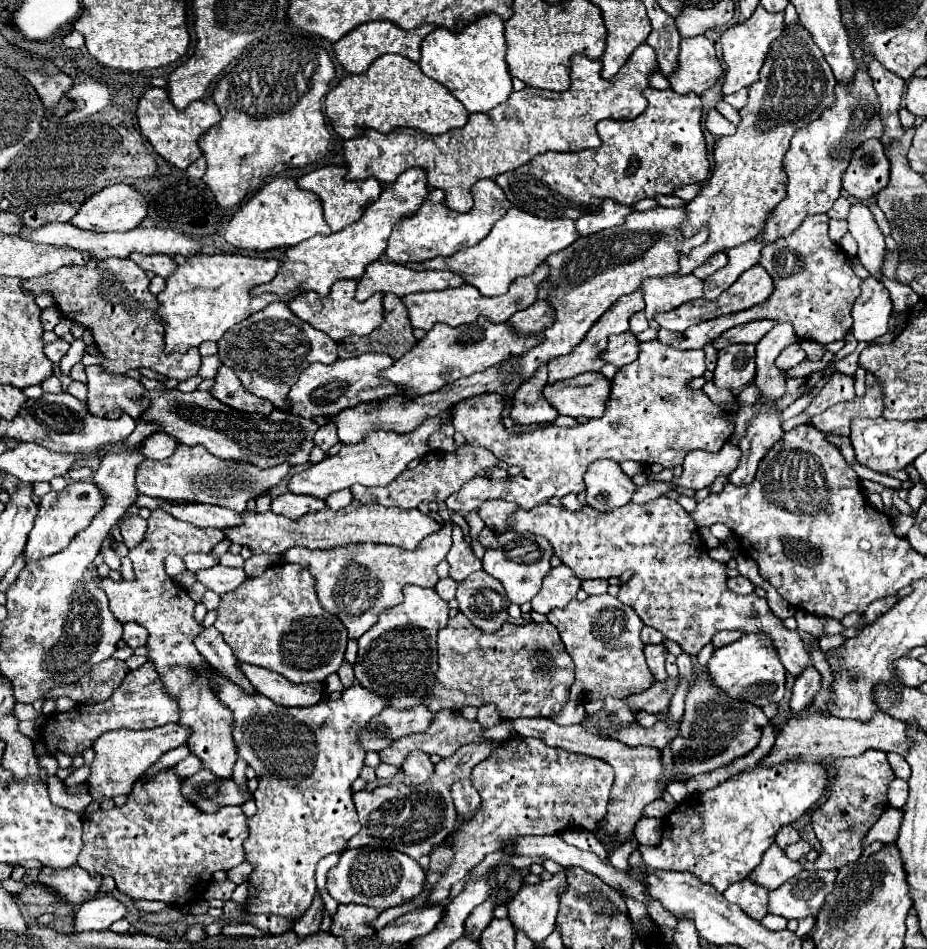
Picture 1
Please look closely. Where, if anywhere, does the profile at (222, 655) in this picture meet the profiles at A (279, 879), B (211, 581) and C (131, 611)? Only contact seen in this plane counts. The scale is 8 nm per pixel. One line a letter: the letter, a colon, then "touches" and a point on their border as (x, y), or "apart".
A: touches (232, 680)
B: apart
C: touches (197, 649)

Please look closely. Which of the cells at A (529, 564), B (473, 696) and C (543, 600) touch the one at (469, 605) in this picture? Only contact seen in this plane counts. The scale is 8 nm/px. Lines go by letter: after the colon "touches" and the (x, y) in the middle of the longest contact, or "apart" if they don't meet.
A: touches (500, 581)
B: touches (480, 628)
C: apart

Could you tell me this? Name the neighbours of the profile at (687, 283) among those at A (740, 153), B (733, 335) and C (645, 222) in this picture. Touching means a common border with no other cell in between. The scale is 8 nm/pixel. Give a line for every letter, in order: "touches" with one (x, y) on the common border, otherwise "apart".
A: touches (684, 274)
B: apart
C: touches (656, 276)

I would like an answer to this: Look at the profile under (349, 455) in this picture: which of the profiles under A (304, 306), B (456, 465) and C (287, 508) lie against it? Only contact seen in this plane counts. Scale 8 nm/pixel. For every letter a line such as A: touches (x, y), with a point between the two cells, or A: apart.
A: apart
B: touches (377, 485)
C: touches (306, 494)

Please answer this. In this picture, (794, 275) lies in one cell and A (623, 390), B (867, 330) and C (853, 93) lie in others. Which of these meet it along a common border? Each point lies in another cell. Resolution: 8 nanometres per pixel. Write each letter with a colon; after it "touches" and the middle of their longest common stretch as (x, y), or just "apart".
A: touches (677, 348)
B: touches (853, 305)
C: touches (798, 226)

